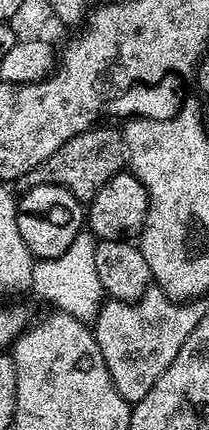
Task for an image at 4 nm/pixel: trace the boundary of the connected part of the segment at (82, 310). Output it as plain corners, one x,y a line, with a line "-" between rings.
83,230
72,238
72,246
56,258
35,259
32,266
30,288
38,296
43,296
59,312
67,312
72,318
83,322
93,321
98,309
104,303
103,288
96,272
95,255
99,241
93,232

